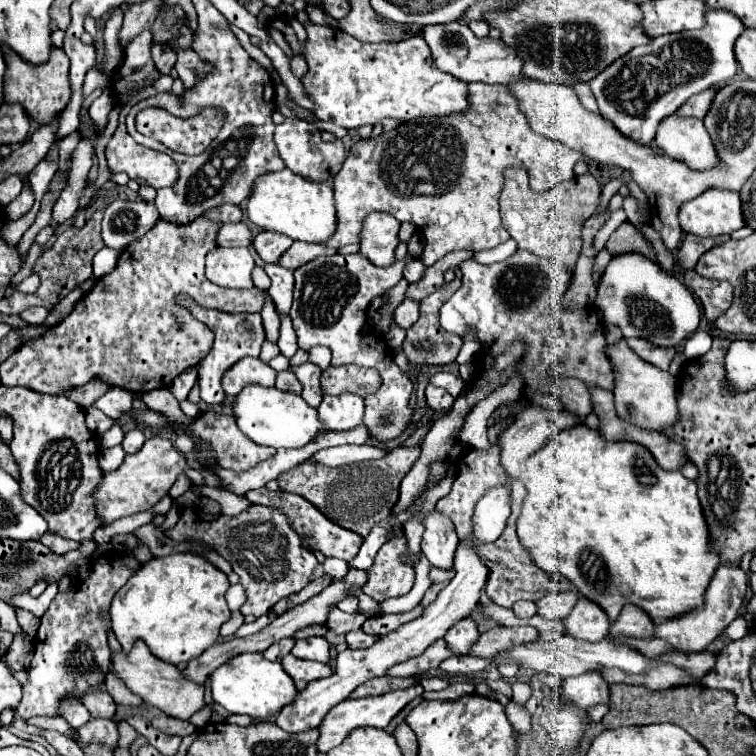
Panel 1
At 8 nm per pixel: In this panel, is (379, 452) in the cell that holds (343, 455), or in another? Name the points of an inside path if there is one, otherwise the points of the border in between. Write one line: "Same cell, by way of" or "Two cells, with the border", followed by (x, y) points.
Same cell, by way of (361, 453)

